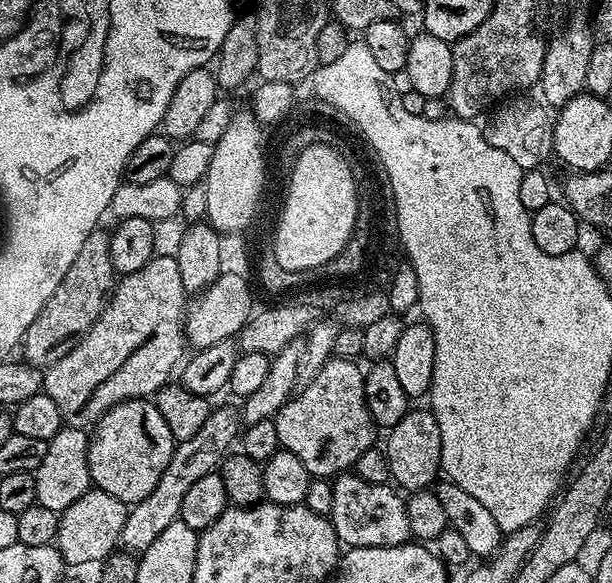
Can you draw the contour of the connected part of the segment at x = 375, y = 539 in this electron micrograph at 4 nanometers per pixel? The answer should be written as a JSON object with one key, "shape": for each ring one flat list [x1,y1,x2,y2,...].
{"shape":[[344,472,335,475,331,487,333,508,329,517,344,547,400,546,403,542,412,541,409,516,405,516,407,503,394,485,369,484,369,480,361,480,361,476,354,472]]}

